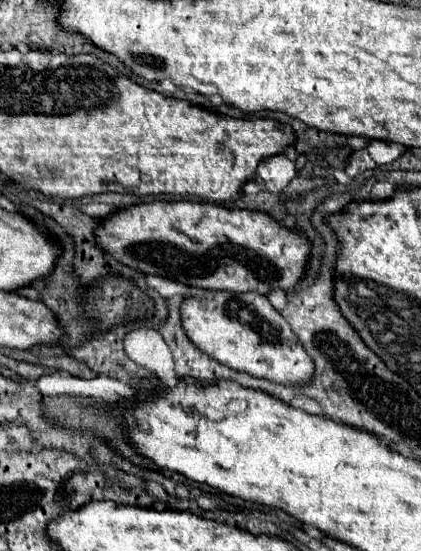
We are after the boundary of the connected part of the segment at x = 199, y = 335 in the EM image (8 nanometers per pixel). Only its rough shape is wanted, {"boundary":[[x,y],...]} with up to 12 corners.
{"boundary":[[197,291],[181,327],[211,359],[281,385],[313,361],[259,293]]}

